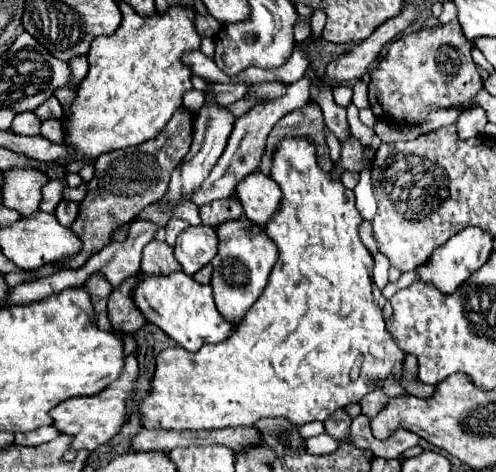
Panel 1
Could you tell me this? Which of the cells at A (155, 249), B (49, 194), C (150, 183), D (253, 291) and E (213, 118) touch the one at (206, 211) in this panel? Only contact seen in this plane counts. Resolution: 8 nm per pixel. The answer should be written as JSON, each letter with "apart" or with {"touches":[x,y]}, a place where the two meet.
{"A":"apart","B":"apart","C":"apart","D":{"touches":[228,220]},"E":{"touches":[199,215]}}

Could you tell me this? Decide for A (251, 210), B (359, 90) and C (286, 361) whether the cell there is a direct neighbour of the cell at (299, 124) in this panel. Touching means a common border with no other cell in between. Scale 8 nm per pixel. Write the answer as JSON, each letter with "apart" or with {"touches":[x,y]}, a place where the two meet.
{"A":{"touches":[263,173]},"B":"apart","C":{"touches":[308,141]}}

